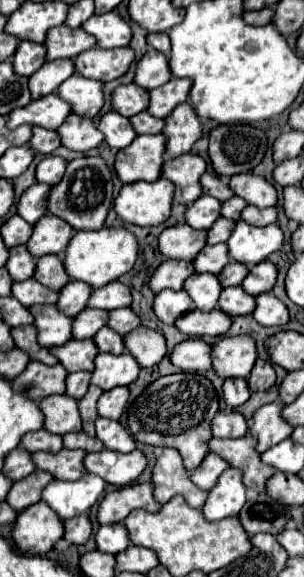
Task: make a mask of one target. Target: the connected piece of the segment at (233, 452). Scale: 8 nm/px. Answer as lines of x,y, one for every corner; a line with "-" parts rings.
251,434
243,438
213,438
209,450
225,458
231,466
243,470
243,482
247,488
265,492
265,484
275,472
261,460
261,454
255,450
255,438

